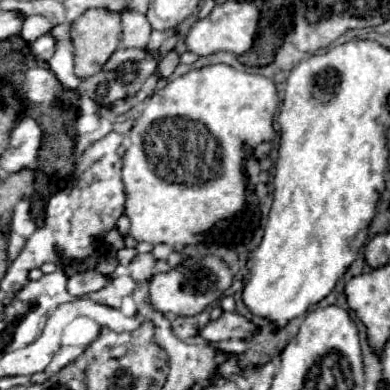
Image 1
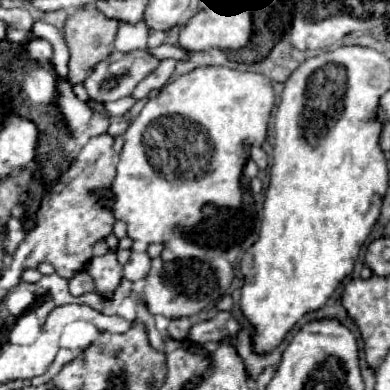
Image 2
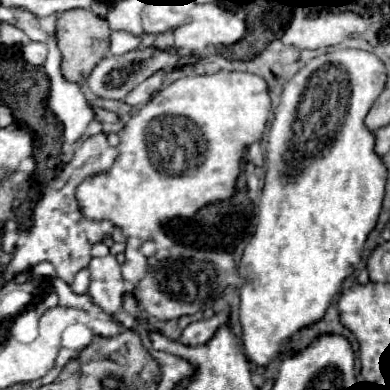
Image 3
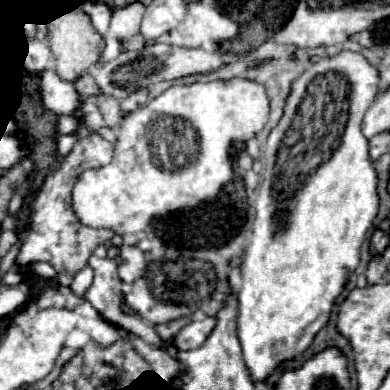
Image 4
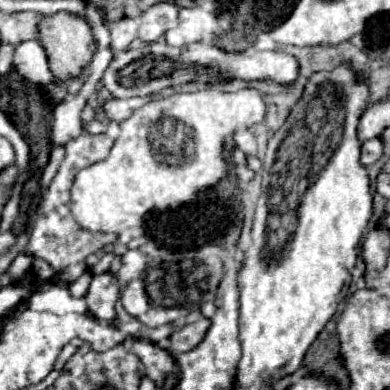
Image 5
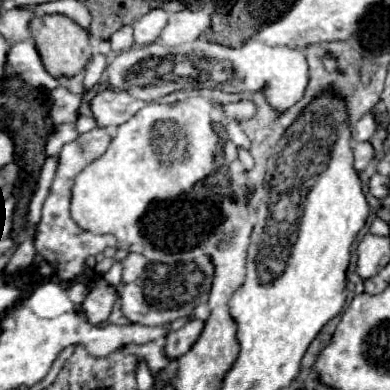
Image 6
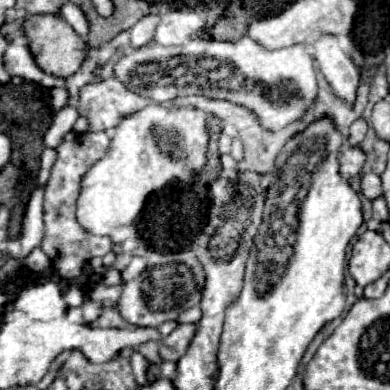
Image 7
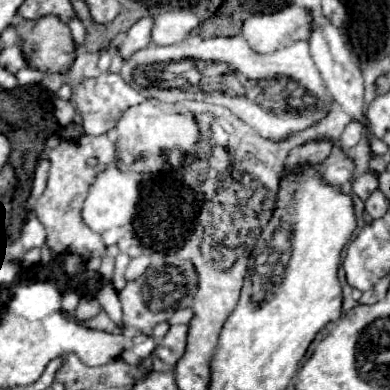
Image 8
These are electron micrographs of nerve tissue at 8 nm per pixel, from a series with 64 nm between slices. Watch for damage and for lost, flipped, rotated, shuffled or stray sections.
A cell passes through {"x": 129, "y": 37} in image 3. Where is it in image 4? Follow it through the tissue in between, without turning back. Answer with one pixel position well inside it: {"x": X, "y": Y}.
{"x": 113, "y": 48}

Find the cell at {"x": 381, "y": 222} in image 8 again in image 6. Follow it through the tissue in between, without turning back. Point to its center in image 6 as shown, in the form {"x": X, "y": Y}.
{"x": 373, "y": 255}

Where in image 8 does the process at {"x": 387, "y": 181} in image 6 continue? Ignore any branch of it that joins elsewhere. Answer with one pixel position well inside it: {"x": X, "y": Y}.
{"x": 366, "y": 184}

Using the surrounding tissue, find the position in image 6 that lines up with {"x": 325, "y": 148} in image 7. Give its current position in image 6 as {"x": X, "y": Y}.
{"x": 325, "y": 148}

